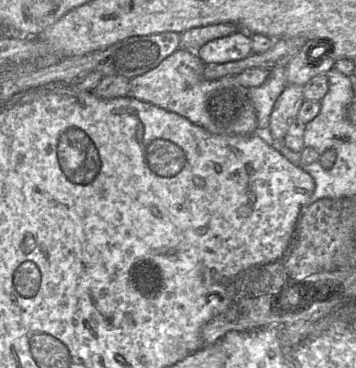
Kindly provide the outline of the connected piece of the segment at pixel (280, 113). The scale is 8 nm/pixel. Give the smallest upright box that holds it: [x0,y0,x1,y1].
[269,85,305,141]

